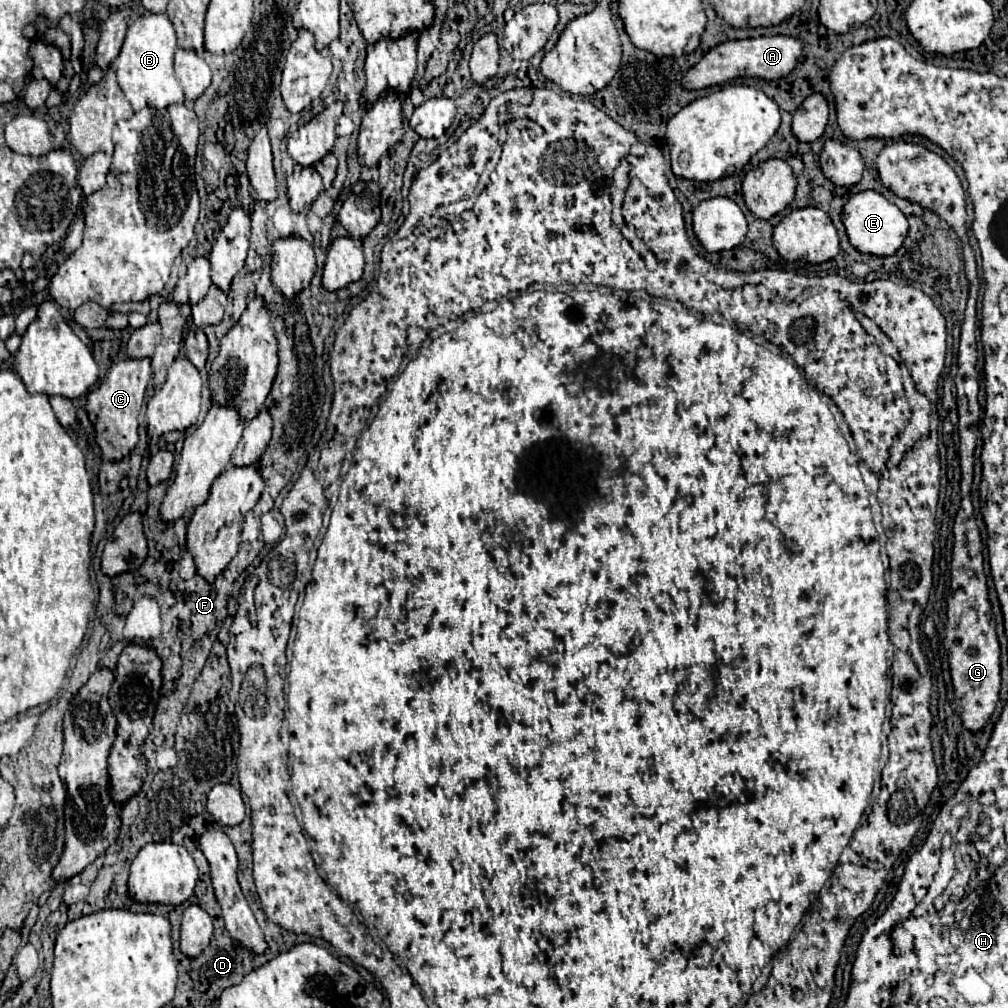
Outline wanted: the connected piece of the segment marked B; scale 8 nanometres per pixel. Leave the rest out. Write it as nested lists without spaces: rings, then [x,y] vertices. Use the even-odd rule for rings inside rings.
[[[143,14],[129,24],[123,48],[115,60],[117,82],[131,102],[133,110],[141,108],[165,108],[169,104],[181,104],[183,90],[173,72],[173,54],[177,50],[177,38],[167,14]]]

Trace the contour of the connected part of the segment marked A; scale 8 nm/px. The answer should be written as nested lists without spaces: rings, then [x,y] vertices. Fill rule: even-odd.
[[[759,36],[747,40],[729,40],[715,48],[711,48],[697,66],[693,66],[685,78],[683,86],[689,90],[699,90],[715,84],[723,84],[727,80],[755,76],[763,80],[779,80],[795,70],[799,58],[803,56],[803,42],[793,36]]]

